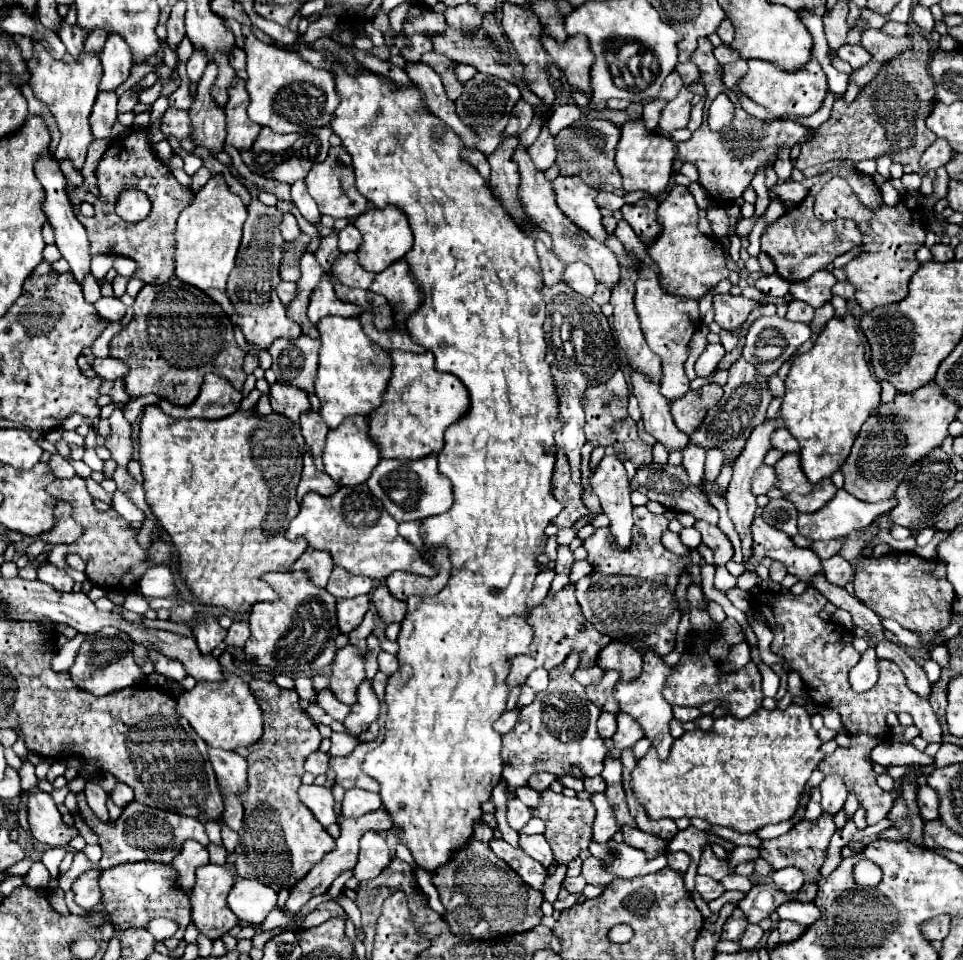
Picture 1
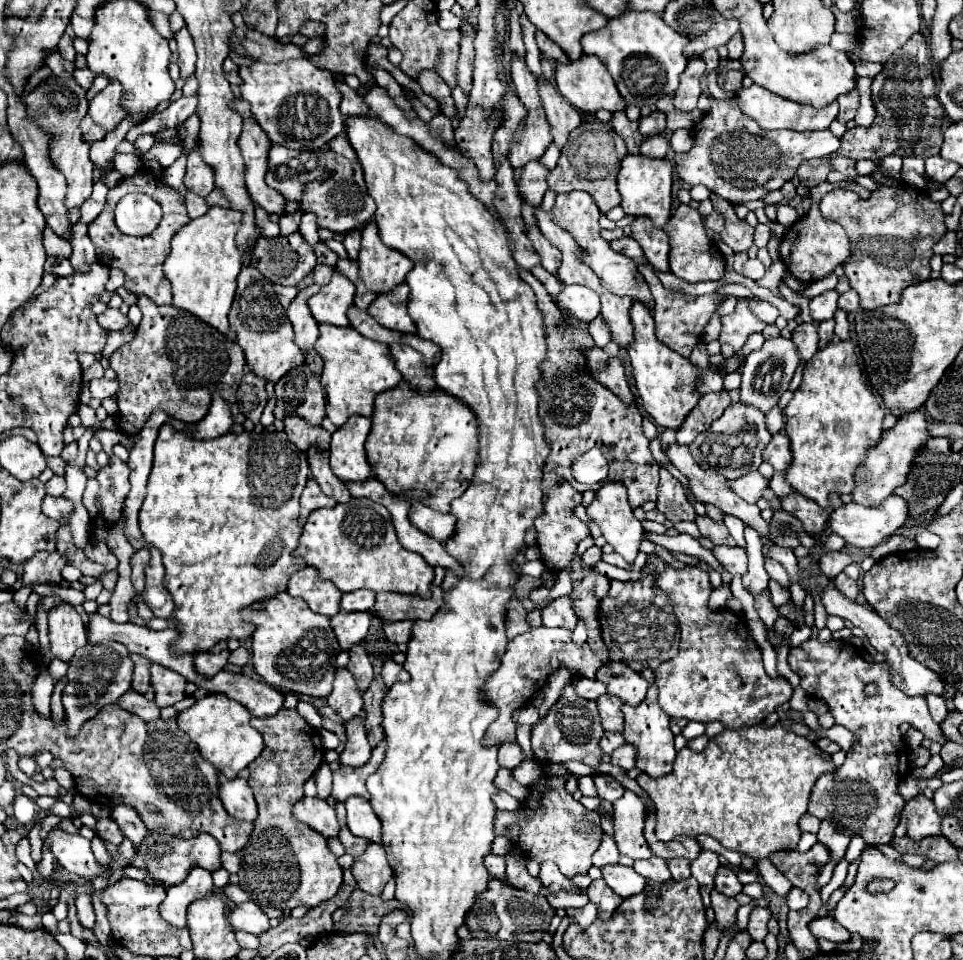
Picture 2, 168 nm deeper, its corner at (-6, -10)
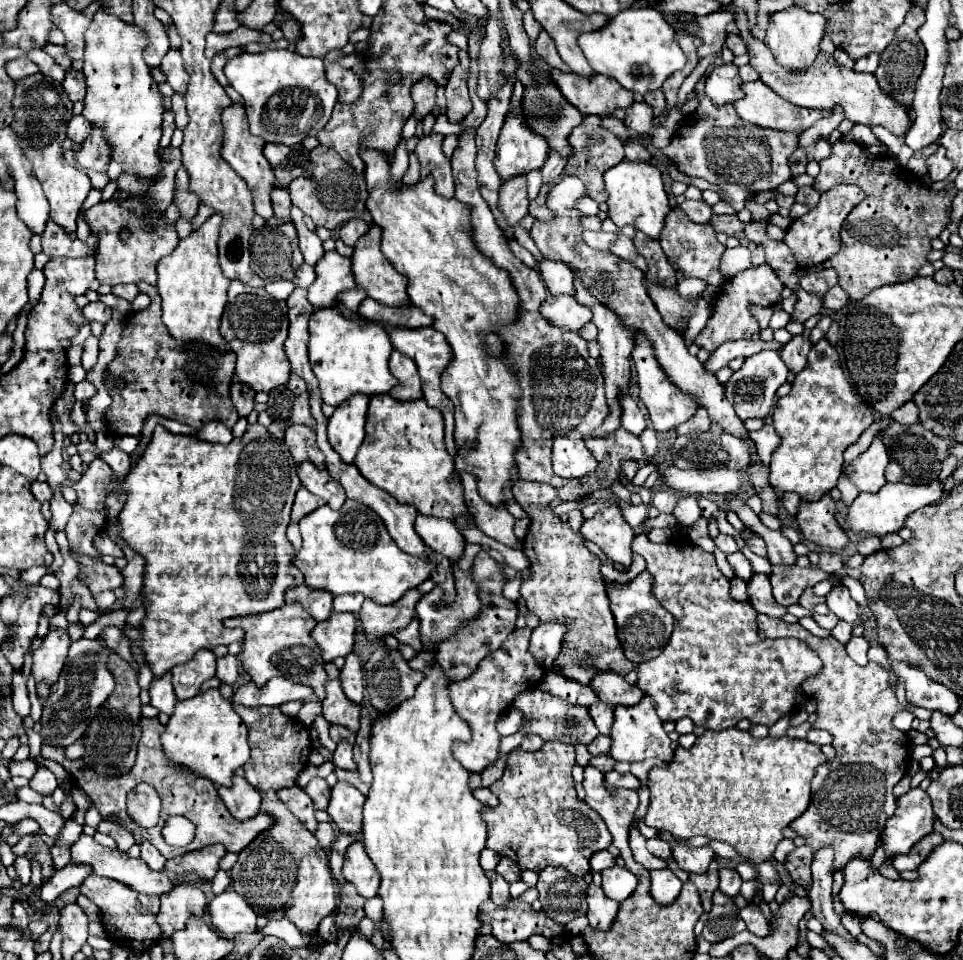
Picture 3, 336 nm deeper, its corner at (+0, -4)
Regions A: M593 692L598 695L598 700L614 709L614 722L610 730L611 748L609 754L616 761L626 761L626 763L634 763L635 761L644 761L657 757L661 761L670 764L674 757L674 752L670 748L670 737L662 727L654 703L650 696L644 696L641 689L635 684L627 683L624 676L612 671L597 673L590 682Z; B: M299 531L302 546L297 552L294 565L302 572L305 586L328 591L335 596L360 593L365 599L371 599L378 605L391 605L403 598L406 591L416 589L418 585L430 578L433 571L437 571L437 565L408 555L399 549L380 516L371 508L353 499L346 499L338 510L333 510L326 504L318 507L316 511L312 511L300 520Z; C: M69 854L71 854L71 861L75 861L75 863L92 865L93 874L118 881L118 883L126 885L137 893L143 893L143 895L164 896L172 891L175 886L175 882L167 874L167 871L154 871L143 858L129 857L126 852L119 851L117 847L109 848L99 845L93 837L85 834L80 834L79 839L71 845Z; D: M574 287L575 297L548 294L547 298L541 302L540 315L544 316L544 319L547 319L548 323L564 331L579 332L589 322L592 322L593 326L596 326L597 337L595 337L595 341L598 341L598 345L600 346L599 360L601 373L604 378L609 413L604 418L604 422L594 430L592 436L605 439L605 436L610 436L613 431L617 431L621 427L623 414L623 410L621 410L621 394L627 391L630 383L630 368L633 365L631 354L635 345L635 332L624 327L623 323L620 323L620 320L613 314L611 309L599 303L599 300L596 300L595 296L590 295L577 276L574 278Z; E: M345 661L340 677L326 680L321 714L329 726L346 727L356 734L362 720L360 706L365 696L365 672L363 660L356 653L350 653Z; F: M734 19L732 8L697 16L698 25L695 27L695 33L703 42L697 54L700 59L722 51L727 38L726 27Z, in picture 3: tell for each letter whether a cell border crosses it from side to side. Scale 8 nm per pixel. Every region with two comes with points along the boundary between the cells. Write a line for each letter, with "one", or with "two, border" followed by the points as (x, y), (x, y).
A: two, border (645, 696), (636, 704), (629, 706), (618, 705), (615, 708)
B: one
C: one
D: two, border (575, 297), (591, 312), (591, 321)
E: two, border (339, 678), (343, 693), (359, 707)
F: one

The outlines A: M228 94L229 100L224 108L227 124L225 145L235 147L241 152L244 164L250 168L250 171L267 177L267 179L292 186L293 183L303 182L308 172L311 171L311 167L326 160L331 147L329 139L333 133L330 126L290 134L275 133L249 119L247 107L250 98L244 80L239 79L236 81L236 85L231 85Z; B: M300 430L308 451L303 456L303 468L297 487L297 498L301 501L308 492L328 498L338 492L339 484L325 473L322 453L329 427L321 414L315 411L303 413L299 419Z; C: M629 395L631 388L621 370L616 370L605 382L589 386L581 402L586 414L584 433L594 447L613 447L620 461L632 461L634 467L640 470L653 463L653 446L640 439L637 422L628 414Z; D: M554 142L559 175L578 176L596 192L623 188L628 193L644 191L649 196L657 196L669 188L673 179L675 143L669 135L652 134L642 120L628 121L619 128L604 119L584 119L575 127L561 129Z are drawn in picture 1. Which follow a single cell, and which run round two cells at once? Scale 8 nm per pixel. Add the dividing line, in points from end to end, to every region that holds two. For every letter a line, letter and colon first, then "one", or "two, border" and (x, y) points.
A: two, border (261, 126), (251, 147), (241, 152)
B: two, border (308, 451), (312, 457), (313, 465), (324, 472)
C: one
D: two, border (621, 128), (620, 136), (615, 144), (614, 163), (621, 177), (622, 187)

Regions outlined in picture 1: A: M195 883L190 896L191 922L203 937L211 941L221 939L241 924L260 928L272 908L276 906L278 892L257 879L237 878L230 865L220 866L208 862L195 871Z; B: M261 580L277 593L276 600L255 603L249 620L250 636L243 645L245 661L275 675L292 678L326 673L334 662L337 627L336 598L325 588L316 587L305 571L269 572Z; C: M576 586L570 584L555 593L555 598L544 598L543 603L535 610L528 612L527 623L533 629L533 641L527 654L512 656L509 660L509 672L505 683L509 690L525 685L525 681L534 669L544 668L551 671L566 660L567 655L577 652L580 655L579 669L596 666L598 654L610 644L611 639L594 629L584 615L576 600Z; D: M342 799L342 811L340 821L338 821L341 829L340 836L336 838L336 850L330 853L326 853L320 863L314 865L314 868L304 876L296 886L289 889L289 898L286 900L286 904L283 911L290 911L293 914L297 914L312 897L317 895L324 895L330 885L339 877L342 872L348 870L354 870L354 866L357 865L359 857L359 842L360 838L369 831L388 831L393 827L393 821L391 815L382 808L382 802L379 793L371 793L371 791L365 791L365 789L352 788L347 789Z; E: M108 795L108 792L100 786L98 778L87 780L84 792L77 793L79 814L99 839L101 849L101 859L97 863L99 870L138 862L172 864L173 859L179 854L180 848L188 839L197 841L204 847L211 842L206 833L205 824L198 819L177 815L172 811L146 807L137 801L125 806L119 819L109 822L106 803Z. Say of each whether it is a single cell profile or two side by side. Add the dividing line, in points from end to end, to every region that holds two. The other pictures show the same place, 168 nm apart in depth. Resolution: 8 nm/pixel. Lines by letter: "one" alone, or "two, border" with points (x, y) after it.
A: two, border (236, 877), (226, 897), (226, 904), (241, 923)
B: one
C: one
D: two, border (381, 808), (371, 810), (357, 817), (342, 818)
E: two, border (83, 792), (89, 808), (101, 821), (108, 822)

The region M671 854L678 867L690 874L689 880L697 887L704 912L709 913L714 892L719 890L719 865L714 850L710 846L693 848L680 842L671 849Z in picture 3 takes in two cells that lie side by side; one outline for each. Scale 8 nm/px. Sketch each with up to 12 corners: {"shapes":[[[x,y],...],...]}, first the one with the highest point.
{"shapes":[[[676,844],[671,854],[682,871],[707,871],[717,857],[710,846]],[[711,861],[701,875],[690,874],[704,912],[712,908],[719,890],[719,865]]]}

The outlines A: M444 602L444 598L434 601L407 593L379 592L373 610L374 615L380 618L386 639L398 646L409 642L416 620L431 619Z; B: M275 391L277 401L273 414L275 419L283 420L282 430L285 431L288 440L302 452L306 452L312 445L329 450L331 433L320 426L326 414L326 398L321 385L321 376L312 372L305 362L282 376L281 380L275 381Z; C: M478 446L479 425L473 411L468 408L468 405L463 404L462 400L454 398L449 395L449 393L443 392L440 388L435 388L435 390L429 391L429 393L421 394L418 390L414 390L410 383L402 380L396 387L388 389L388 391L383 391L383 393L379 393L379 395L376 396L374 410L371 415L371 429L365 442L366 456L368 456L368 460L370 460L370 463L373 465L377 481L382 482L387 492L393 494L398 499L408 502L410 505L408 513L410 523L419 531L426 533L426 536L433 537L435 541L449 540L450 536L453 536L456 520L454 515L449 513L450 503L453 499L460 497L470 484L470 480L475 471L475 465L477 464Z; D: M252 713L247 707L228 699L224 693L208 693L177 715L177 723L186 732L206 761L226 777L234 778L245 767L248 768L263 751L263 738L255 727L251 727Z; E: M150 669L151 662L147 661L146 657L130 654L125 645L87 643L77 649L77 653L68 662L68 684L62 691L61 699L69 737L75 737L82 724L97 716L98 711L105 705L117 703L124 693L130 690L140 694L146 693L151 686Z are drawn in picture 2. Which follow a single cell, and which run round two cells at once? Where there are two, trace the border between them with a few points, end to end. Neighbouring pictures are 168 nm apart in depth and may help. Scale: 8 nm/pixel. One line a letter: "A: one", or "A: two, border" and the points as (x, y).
A: two, border (380, 619), (393, 621), (410, 619), (413, 622)
B: two, border (283, 420), (289, 414), (298, 414), (311, 424), (319, 425)
C: two, border (394, 495), (405, 490), (427, 491), (430, 497), (426, 503), (435, 510), (448, 512)
D: one
E: two, border (131, 654), (129, 656), (133, 664), (131, 689)

